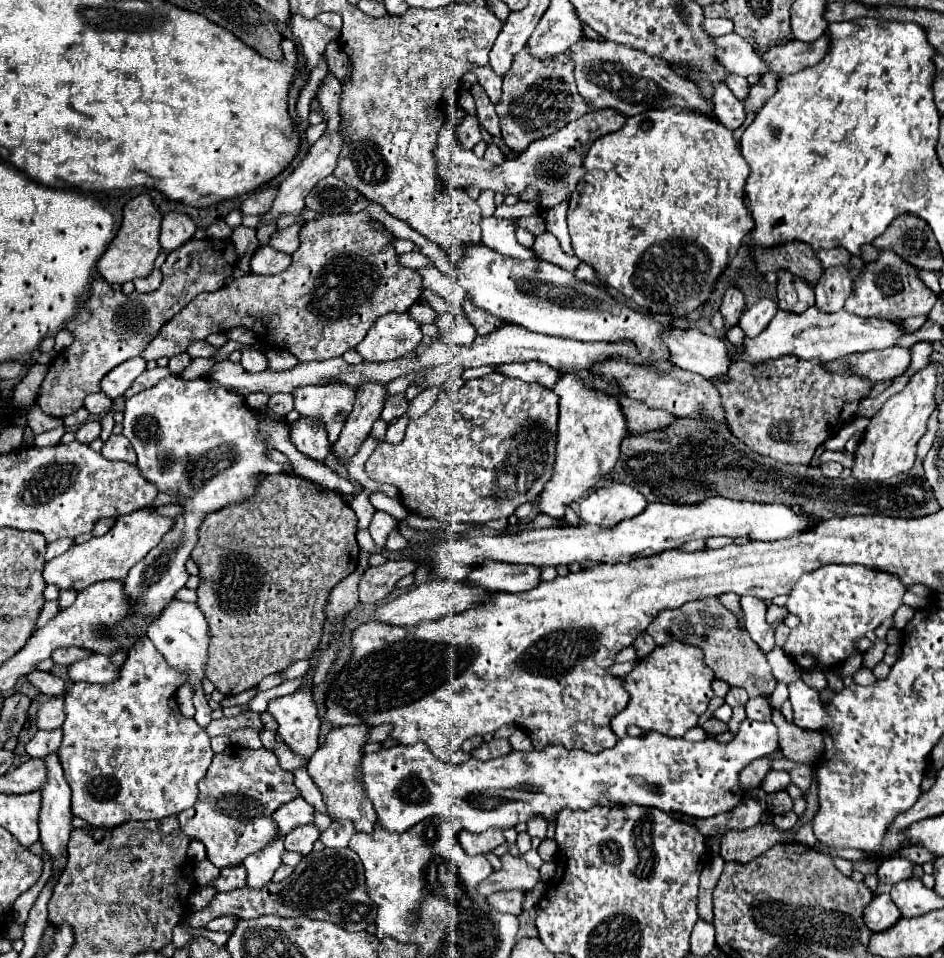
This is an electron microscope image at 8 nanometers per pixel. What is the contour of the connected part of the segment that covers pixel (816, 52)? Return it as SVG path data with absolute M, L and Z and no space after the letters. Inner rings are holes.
M829 30L823 38L815 42L801 42L801 40L789 40L785 44L773 46L769 52L763 54L763 60L767 62L771 72L777 72L781 76L795 74L807 66L815 66L823 60L823 56L829 50Z

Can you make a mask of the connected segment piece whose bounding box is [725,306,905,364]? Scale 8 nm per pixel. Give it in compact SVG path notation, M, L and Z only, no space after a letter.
M815 306L807 308L803 314L791 314L785 310L777 310L775 318L769 322L769 326L755 338L745 338L745 352L737 354L737 350L731 346L729 340L727 348L733 360L745 360L751 364L761 364L771 358L779 358L785 354L795 354L799 358L819 358L821 362L831 362L837 358L843 358L847 354L855 352L867 352L867 350L885 350L899 342L903 336L905 320L889 320L889 318L861 318L855 314L847 314L845 310L839 310L835 314L823 314Z

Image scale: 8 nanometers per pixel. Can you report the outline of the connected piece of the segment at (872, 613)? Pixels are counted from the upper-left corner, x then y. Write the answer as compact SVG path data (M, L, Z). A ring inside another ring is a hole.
M831 564L803 574L793 586L785 608L799 616L801 624L791 630L785 642L785 652L801 668L831 668L845 662L855 654L855 638L863 638L865 632L875 630L885 618L891 618L901 606L905 594L903 582L895 574L871 570L859 564Z

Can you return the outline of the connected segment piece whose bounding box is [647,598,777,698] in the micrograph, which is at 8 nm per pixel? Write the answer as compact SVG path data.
M705 598L689 602L681 608L661 612L651 626L647 628L647 634L655 638L657 646L665 646L671 642L683 642L691 644L703 650L703 662L715 672L715 678L725 680L731 686L741 686L747 690L749 698L755 696L771 696L775 690L775 678L771 674L771 666L767 658L761 654L761 650L751 642L747 630L739 630L737 616L729 612L719 598Z

